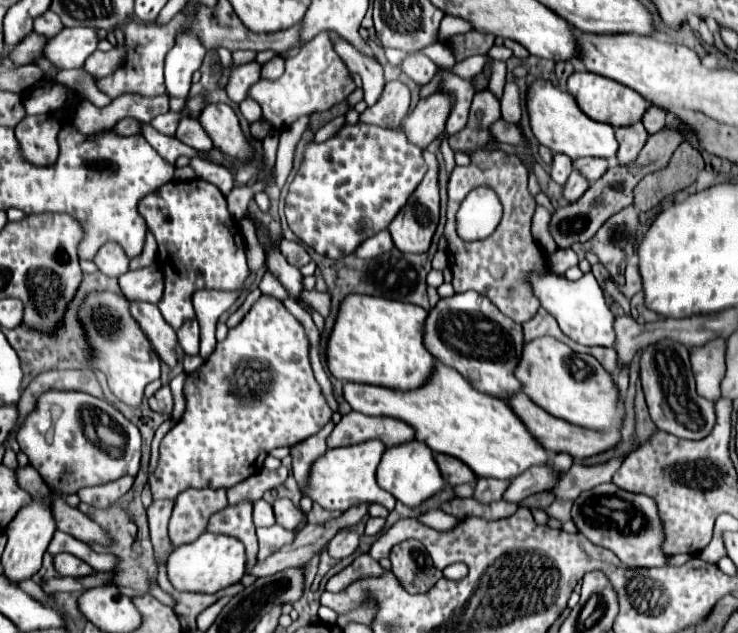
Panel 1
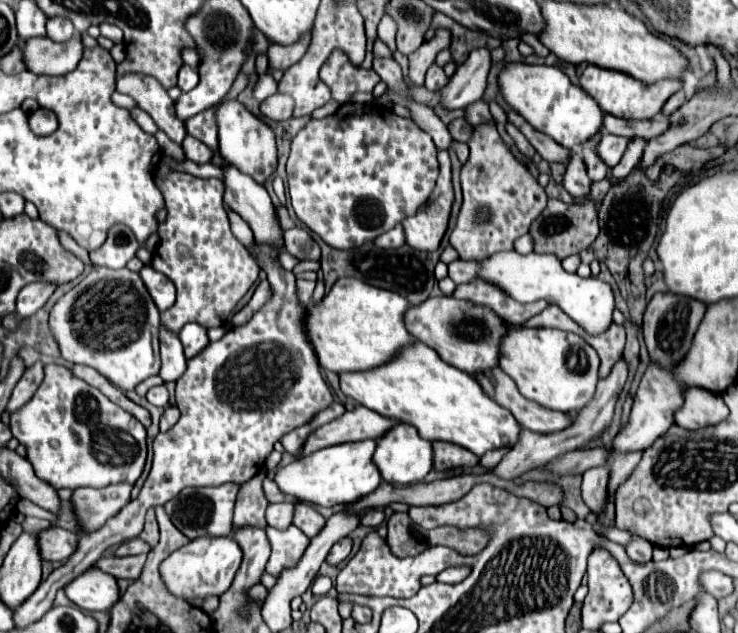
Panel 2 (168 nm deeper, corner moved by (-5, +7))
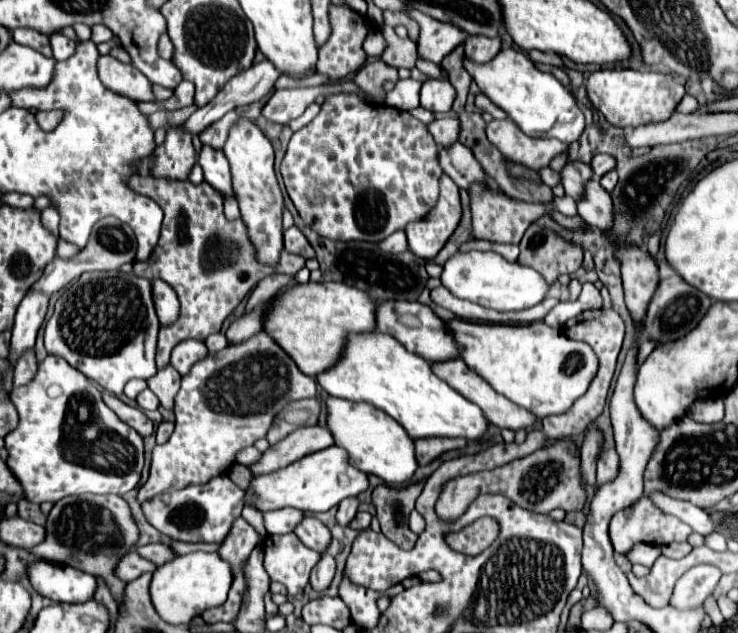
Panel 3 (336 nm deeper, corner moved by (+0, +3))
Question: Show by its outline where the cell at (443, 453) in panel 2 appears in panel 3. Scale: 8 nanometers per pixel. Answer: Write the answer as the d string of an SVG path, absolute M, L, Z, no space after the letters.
M433 438L433 440L417 440L415 442L415 452L417 452L417 462L421 466L427 466L441 454L449 450L465 450L467 442L465 440L445 440L445 438Z

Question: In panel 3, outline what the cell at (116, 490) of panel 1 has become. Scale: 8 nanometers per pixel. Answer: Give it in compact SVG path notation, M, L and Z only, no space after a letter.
M115 494L67 496L65 500L59 500L53 506L53 510L47 516L45 528L47 528L45 544L37 544L37 548L31 548L31 552L43 560L67 564L93 576L105 578L105 582L109 584L111 592L117 598L117 604L121 604L121 592L125 588L125 582L113 576L113 564L117 564L117 560L133 548L139 536L127 502Z

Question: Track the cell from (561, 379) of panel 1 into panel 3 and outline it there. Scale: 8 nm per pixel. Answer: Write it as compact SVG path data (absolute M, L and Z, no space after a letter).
M451 320L447 328L457 344L465 348L465 352L461 352L463 362L479 372L497 392L527 408L537 418L567 412L571 404L587 392L597 374L597 356L589 344L575 342L543 322L505 326Z

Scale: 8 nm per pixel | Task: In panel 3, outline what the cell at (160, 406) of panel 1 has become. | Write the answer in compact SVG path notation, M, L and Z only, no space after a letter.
M145 388L145 390L137 396L137 404L139 404L139 408L143 408L143 410L157 410L159 400L157 400L157 396L153 396L153 392L151 392L149 388Z

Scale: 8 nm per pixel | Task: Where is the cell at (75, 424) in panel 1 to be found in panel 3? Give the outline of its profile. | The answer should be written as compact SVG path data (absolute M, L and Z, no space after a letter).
M47 356L37 370L37 376L25 386L9 392L17 412L19 424L5 436L5 448L9 452L7 464L25 488L27 500L59 502L73 494L117 494L133 490L139 484L143 470L143 438L133 432L117 414L105 406L99 388L95 388L89 378L77 372L59 356Z

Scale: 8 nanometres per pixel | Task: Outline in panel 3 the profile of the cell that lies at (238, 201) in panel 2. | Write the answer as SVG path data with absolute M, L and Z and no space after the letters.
M205 148L199 152L197 160L205 172L205 182L211 184L217 192L221 192L223 198L235 198L233 192L233 180L229 172L229 162L225 160L225 154L215 148Z

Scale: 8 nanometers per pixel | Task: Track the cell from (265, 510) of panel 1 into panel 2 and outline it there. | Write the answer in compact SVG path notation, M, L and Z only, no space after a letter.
M292 502L270 504L266 510L268 524L272 528L278 528L278 530L286 530L292 524L292 516L294 516L294 504Z

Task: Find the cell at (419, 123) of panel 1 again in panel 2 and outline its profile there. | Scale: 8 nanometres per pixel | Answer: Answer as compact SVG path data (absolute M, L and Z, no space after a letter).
M488 48L472 50L466 62L458 66L456 74L450 78L450 84L438 92L442 96L442 104L448 110L454 110L466 108L468 104L474 104L474 100L480 100L486 88L486 76L490 66L492 58Z

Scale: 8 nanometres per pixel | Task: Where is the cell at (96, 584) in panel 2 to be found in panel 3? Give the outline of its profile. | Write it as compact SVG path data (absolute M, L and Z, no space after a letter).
M39 560L27 568L27 574L33 588L53 602L83 604L97 592L97 578L71 566L57 566Z

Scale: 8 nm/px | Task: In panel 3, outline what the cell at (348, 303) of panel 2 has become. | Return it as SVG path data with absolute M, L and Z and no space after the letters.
M341 282L293 284L273 296L265 330L289 352L303 374L315 378L341 360L349 334L369 334L377 330L377 304L367 292Z

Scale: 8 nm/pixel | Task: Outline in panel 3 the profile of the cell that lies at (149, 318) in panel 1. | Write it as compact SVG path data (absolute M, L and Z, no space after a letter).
M167 364L153 378L147 380L147 386L157 394L161 406L173 408L173 400L179 392L179 382L181 382L181 374L171 364Z

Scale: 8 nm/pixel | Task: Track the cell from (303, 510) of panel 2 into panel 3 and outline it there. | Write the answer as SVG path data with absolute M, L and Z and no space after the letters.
M305 516L297 524L295 534L299 536L299 540L305 546L309 546L311 550L317 550L317 552L323 552L331 542L331 534L329 534L327 526L323 522L319 522L315 516Z

